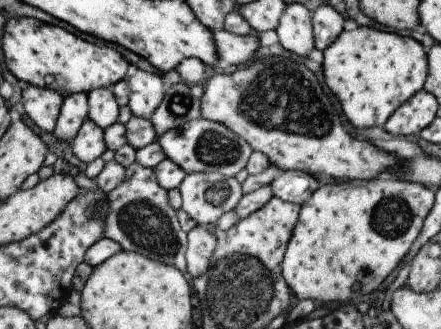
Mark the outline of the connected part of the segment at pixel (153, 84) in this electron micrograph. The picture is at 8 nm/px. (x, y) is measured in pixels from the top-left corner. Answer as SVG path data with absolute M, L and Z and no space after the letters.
M137 70L132 76L125 79L128 83L128 103L132 116L148 119L158 103L162 101L164 86L156 73L147 73Z

